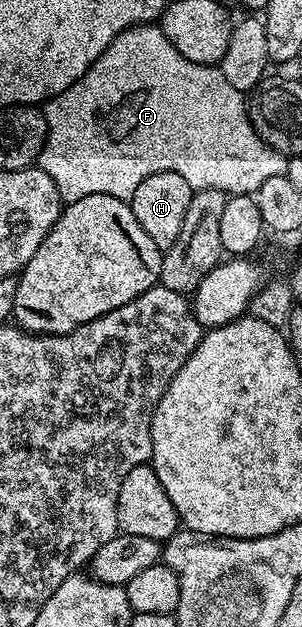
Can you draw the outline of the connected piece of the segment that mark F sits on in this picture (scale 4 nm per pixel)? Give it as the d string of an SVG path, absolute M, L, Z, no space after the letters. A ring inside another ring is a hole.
M143 23L135 25L132 29L125 29L112 43L108 43L106 50L97 57L92 63L92 67L68 91L60 91L60 95L51 97L45 102L44 112L46 115L46 142L42 148L42 154L38 156L36 165L56 183L56 191L60 191L63 202L66 205L76 203L76 199L84 199L84 195L112 195L116 199L129 202L130 196L148 179L148 175L156 175L160 171L176 171L194 188L200 189L218 189L227 195L253 195L258 192L260 183L265 183L267 179L272 179L272 175L286 176L286 154L278 153L276 150L267 146L266 142L258 138L258 133L254 129L254 124L250 122L248 112L248 101L243 90L232 87L228 79L224 79L221 68L213 65L201 65L192 63L168 43L168 39L163 35L161 28L154 23Z

